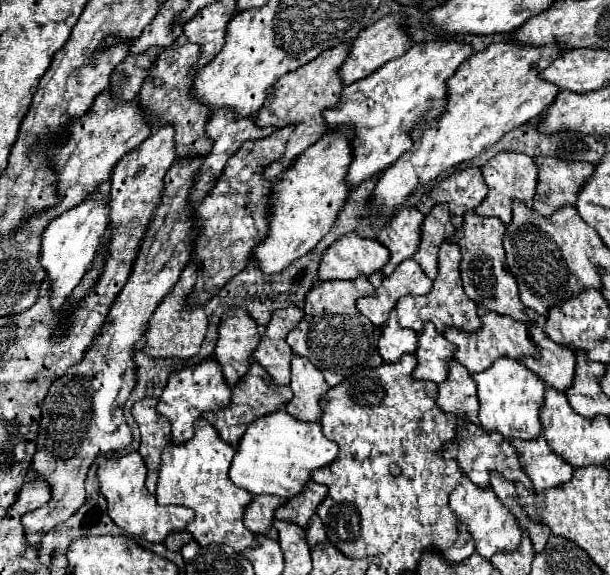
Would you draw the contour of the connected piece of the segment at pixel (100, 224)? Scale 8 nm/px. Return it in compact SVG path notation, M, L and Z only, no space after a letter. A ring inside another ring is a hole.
M97 190L93 192L91 198L83 200L79 206L53 218L43 230L39 262L47 272L47 292L51 294L53 310L59 310L67 302L73 288L81 282L83 274L91 268L91 262L97 250L103 244L107 226L109 226L109 220L107 220L105 196Z

